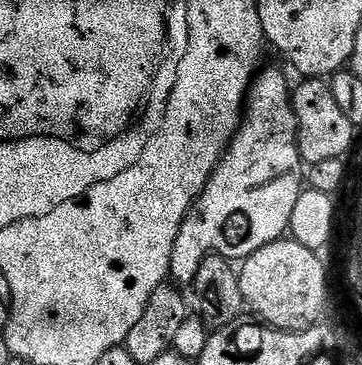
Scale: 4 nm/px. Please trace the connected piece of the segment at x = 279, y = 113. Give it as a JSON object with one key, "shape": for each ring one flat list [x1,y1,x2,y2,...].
{"shape":[[266,69,257,72,248,88,240,128,232,136,206,187,192,202,178,239,174,239,168,271,177,286,190,287,198,275,198,267,207,257,227,257,233,263,240,263,289,232,294,203,298,203,302,192,293,90,290,85,288,89,282,70]]}

